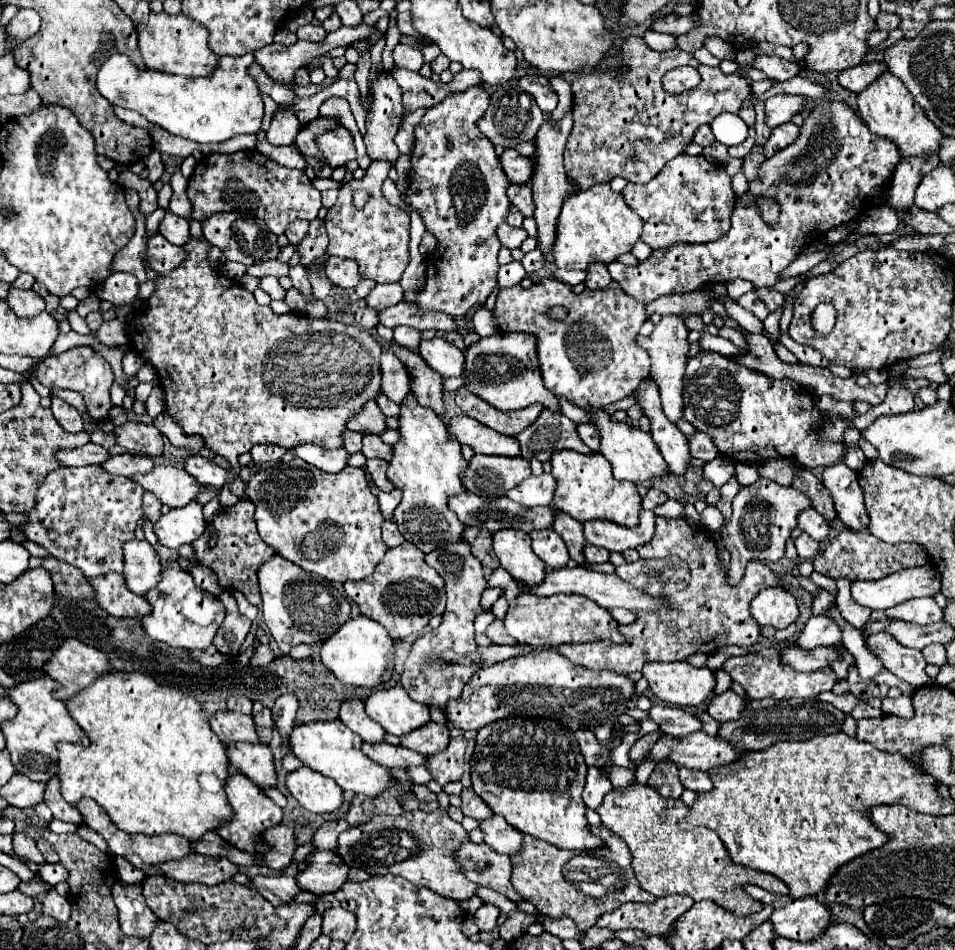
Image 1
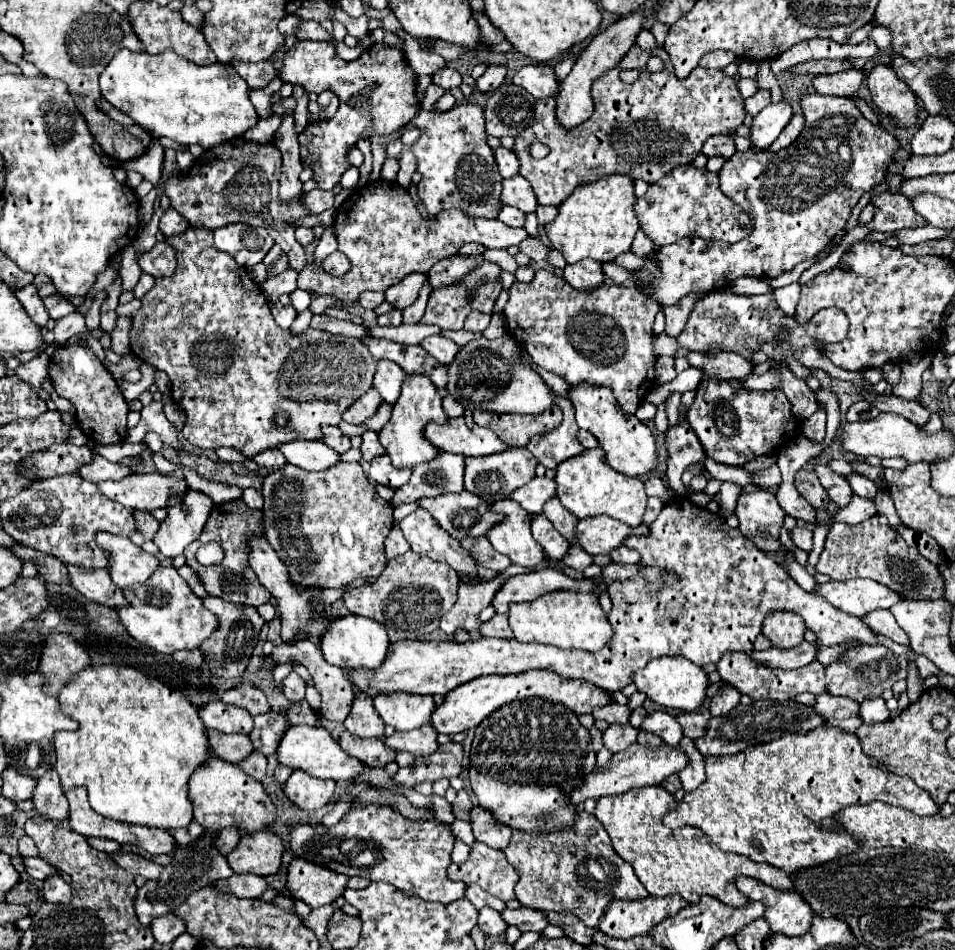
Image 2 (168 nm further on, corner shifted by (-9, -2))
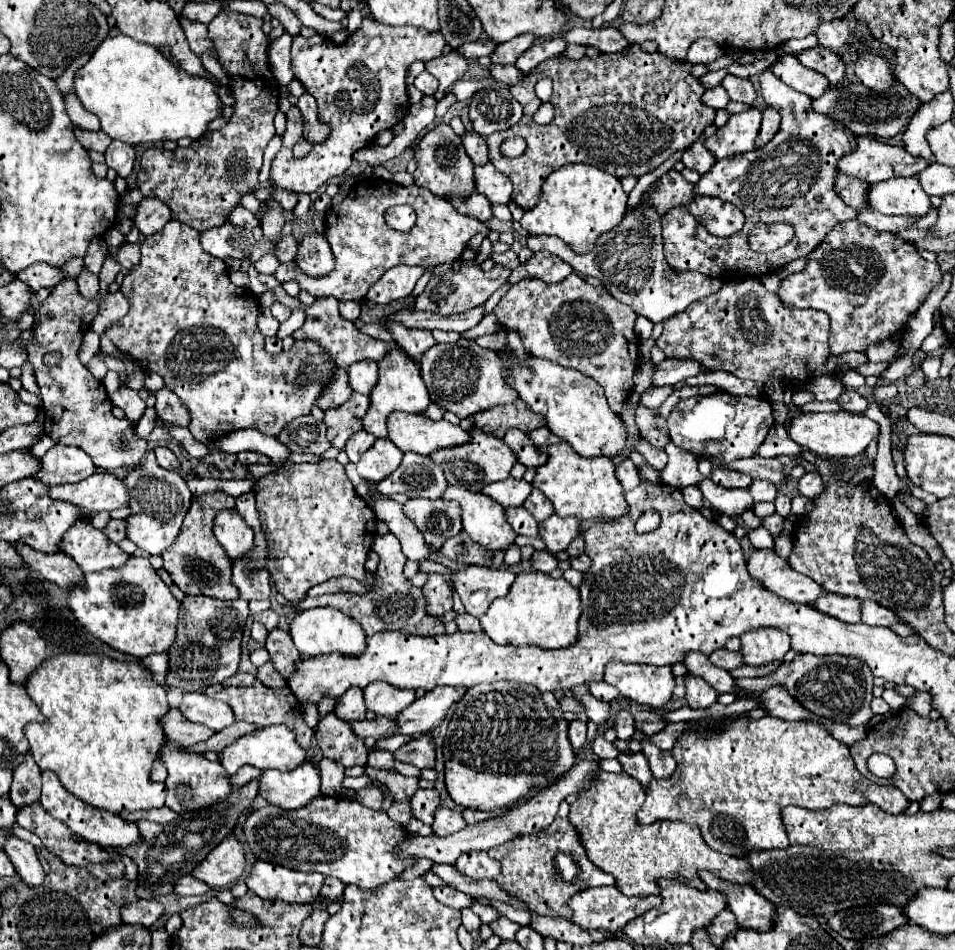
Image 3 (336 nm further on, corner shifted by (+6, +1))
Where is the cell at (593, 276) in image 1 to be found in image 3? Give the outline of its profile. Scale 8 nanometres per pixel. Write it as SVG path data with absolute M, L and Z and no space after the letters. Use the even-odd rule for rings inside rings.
M545 250L541 254L535 254L531 260L527 260L525 264L521 264L507 280L507 284L515 284L527 276L535 276L547 284L553 282L561 282L563 278L567 278L573 272L573 268L563 262L561 258L557 258L555 254L545 254Z

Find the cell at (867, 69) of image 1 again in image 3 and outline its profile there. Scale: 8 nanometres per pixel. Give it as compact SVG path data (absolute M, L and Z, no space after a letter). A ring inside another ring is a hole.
M783 54L771 66L771 72L775 72L775 76L781 78L787 86L801 94L807 94L809 98L819 98L829 90L829 80L823 74L801 66L801 62L797 62L797 58L791 54Z

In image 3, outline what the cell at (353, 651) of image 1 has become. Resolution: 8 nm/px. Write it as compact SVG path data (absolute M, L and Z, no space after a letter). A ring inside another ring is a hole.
M311 608L299 612L291 620L291 638L297 646L297 650L305 656L319 656L319 654L331 654L339 652L343 656L361 656L365 652L367 636L363 632L363 626L359 626L351 616L339 612L337 608Z

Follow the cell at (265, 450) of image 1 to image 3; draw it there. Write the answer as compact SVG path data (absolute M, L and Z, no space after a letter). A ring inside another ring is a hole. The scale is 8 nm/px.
M239 452L237 458L245 466L251 466L251 464L269 464L271 462L269 458L265 458L263 454L257 454L257 452Z

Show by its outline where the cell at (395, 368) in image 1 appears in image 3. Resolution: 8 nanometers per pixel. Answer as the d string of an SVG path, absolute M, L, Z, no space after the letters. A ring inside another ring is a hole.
M361 360L353 366L349 366L349 384L353 386L355 392L369 396L369 392L375 388L377 380L379 380L377 362Z

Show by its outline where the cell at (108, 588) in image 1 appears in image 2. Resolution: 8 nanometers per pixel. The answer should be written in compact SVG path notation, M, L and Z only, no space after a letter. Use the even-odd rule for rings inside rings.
M66 565L66 567L70 575L70 585L86 599L106 605L110 609L128 605L122 589L114 585L106 569L80 569L76 565Z

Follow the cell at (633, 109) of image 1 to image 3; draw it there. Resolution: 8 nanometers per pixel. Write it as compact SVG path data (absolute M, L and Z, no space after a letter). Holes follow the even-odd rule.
M637 44L615 54L601 54L599 58L549 58L521 86L511 88L513 98L523 106L523 120L487 138L489 162L511 180L511 198L525 210L539 202L547 176L565 164L585 162L617 178L639 178L659 168L675 152L691 146L713 124L717 110L703 104L703 92L705 86L691 74L691 64L669 62L659 52L647 54ZM545 76L553 80L551 104L555 118L551 124L541 126L533 120L533 114L541 106L535 84ZM511 136L523 136L527 140L527 150L519 158L505 158L499 150L501 142Z

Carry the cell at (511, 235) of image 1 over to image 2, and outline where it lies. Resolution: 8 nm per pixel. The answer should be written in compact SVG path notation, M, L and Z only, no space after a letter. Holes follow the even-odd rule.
M372 181L372 183L356 189L336 211L334 225L338 229L338 235L344 235L344 245L360 245L360 255L356 255L356 253L350 255L352 267L344 277L332 277L324 271L316 271L314 263L304 265L304 269L298 275L298 287L306 289L306 291L316 291L318 295L334 295L340 301L354 301L354 299L358 299L358 295L362 291L382 291L384 293L388 287L400 283L402 277L412 271L428 273L436 261L458 255L458 249L466 243L476 241L488 249L508 249L510 245L518 245L520 241L524 241L528 237L526 229L508 227L498 219L472 219L466 213L460 213L458 209L438 213L434 219L424 219L418 213L416 203L412 201L410 193L404 187L400 187L396 181Z

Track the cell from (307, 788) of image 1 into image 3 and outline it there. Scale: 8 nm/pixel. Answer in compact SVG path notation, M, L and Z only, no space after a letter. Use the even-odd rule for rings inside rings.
M305 762L293 772L267 770L259 778L259 794L285 810L295 810L307 806L315 796L319 796L319 772L313 764Z

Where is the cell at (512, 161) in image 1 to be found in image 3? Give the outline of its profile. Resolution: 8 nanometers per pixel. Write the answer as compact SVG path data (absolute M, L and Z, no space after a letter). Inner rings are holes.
M465 134L465 136L463 136L463 146L465 146L465 152L469 154L469 158L471 158L477 166L483 166L485 162L489 162L487 142L485 142L483 136L479 136L479 134Z

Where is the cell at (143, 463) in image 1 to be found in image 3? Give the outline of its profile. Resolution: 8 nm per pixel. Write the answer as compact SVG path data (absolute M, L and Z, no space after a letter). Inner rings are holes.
M57 444L51 450L47 450L47 454L41 460L45 462L45 466L41 468L41 474L37 474L37 478L49 486L79 482L89 478L97 470L89 454L85 454L77 446Z

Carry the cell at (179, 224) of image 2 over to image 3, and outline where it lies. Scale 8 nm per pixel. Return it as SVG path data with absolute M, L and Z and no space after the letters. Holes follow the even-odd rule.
M143 198L137 204L137 212L133 216L135 226L139 228L139 232L143 236L155 234L157 230L161 230L167 222L171 220L171 212L169 206L165 206L161 200L155 198Z

